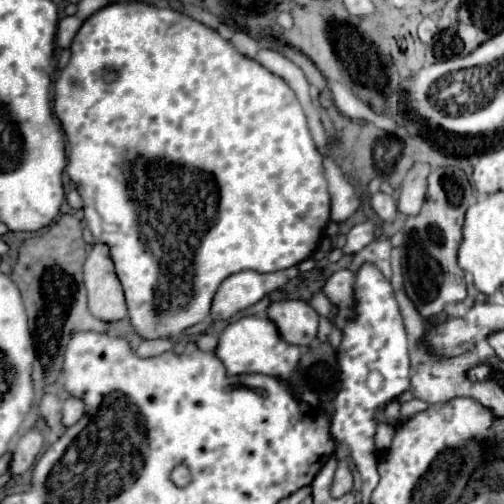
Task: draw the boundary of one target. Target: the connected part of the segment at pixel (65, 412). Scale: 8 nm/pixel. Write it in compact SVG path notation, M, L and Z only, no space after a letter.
M68 397L64 401L64 409L62 409L62 423L64 423L64 427L70 427L76 421L80 421L82 415L84 415L84 401L80 401L78 397Z

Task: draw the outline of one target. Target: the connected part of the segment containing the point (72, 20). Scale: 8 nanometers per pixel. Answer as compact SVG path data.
M76 15L74 17L64 17L60 23L58 23L58 35L56 35L56 45L66 49L72 45L72 39L74 35L78 33L82 25L82 19L78 19Z

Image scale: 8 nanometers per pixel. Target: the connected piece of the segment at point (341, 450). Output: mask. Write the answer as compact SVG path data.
M344 445L338 447L336 461L338 461L338 469L336 469L334 483L332 483L330 491L332 491L332 497L342 497L344 493L352 491L352 471L348 467L348 451Z

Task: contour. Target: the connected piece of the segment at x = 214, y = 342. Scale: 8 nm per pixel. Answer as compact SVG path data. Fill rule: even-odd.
M204 333L196 339L196 345L202 349L202 351L214 351L218 347L218 337L216 335L210 335L210 333Z

